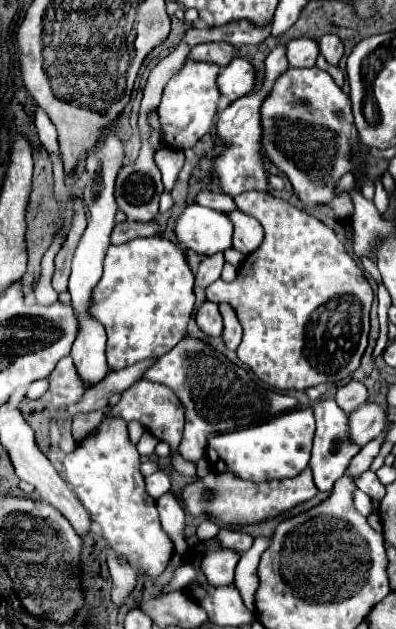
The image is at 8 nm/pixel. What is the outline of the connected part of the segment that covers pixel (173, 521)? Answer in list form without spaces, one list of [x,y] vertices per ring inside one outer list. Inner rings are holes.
[[[165,493],[163,497],[157,499],[157,511],[159,511],[159,519],[161,519],[161,527],[163,531],[169,535],[169,539],[175,545],[177,553],[185,553],[187,551],[187,543],[185,543],[185,521],[183,521],[183,509],[179,499],[173,493]]]

